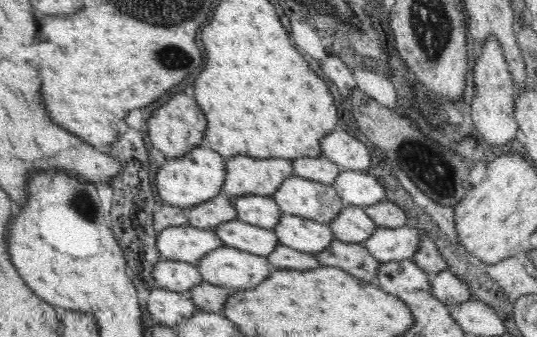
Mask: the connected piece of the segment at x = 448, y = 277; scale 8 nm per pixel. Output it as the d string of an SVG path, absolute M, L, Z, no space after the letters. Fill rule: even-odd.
M441 271L429 277L432 295L449 307L471 299L471 293L469 293L465 280L453 275L451 271Z

